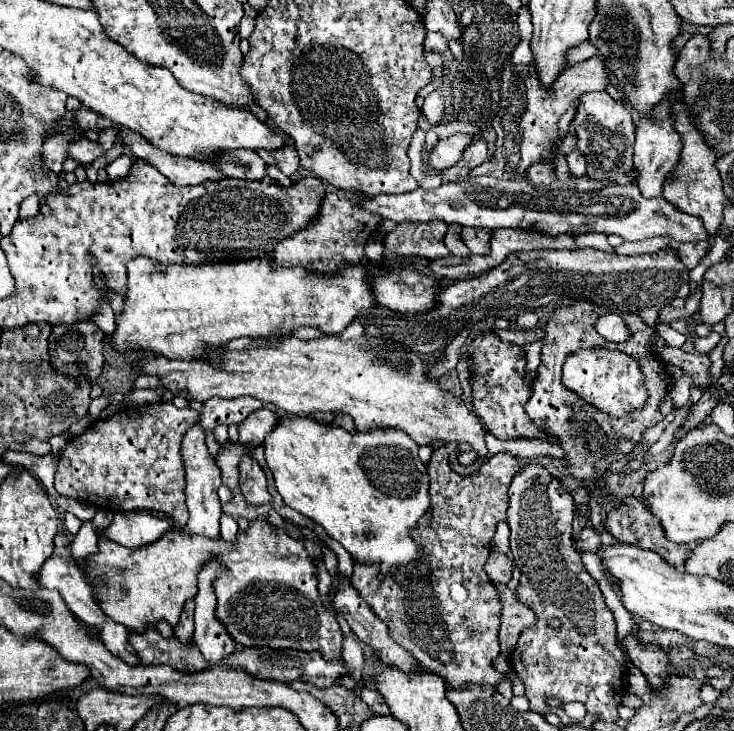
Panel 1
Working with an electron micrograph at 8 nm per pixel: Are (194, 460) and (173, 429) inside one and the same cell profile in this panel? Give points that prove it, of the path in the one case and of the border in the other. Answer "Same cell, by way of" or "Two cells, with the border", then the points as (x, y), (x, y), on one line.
Two cells, with the border (182, 530), (189, 519), (189, 509), (187, 508), (187, 497), (185, 494), (185, 465), (181, 454), (181, 444), (187, 430), (199, 423)

